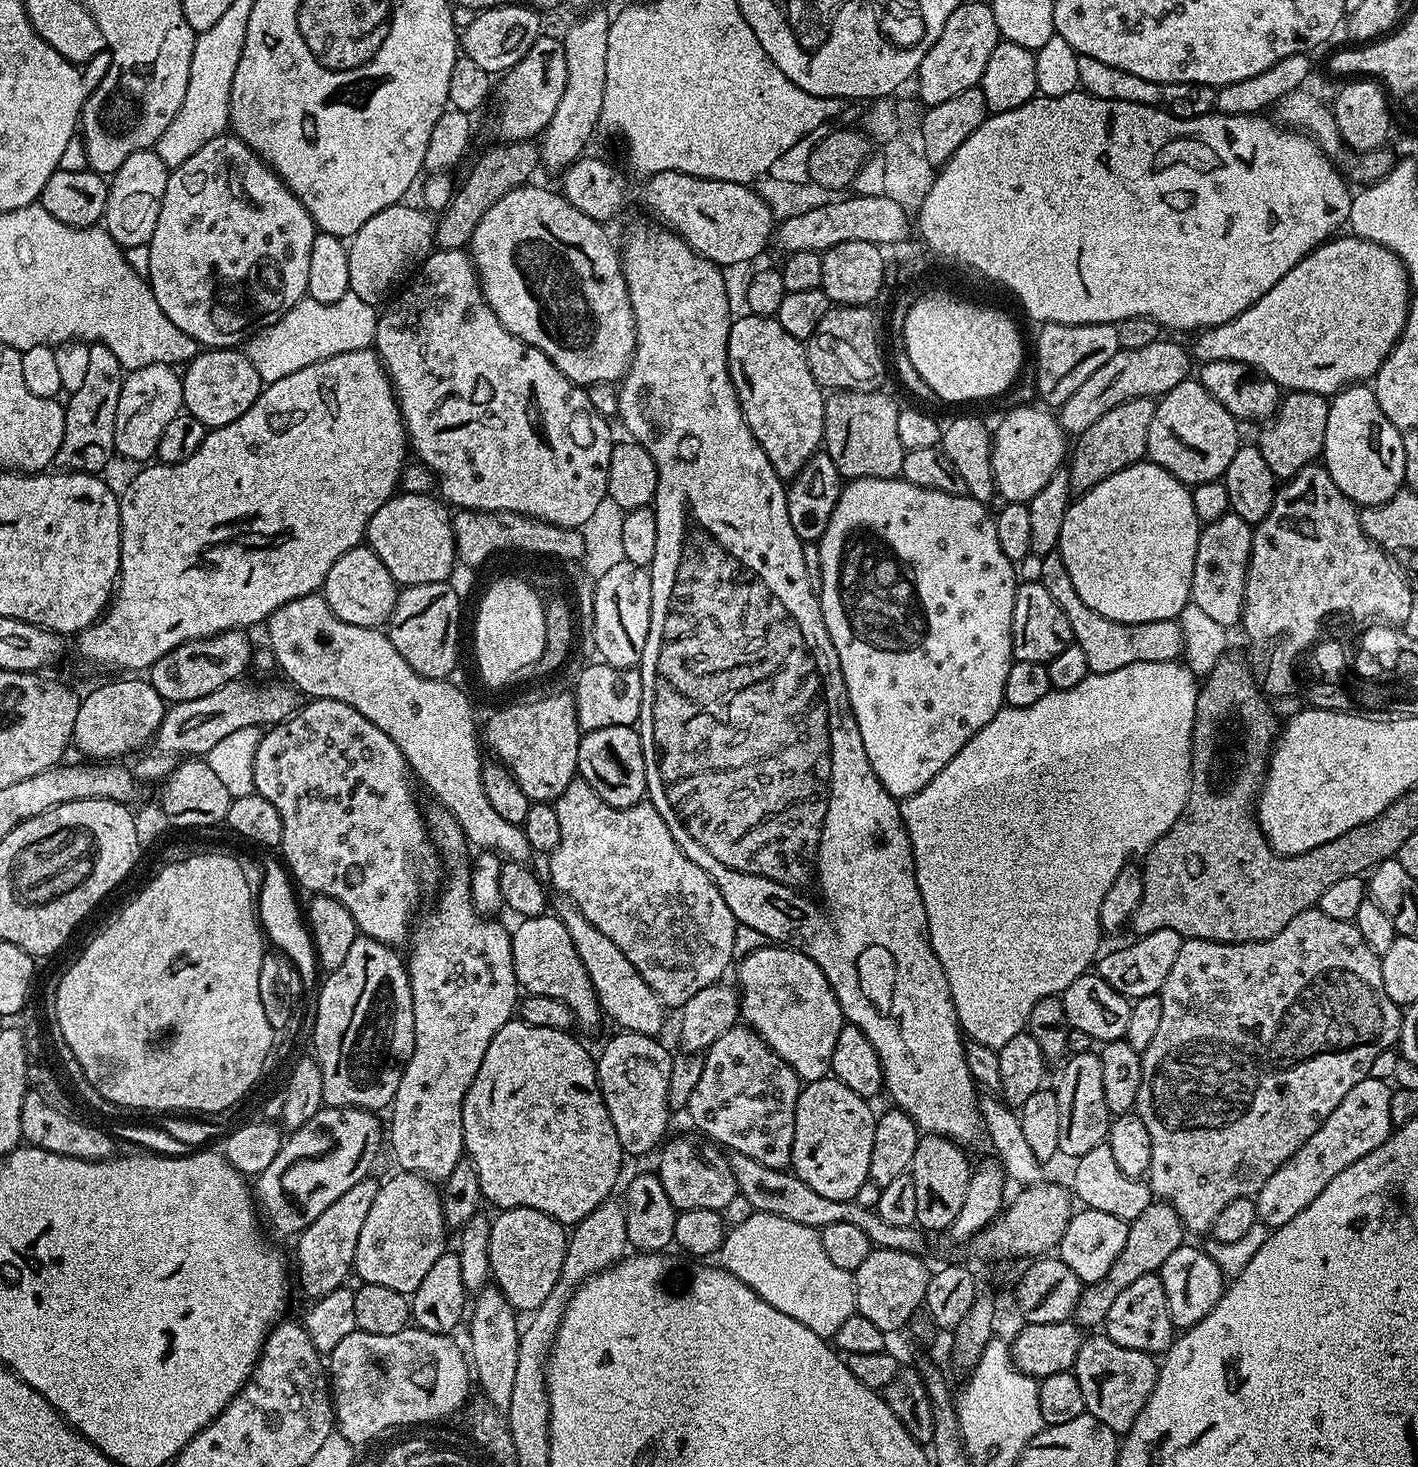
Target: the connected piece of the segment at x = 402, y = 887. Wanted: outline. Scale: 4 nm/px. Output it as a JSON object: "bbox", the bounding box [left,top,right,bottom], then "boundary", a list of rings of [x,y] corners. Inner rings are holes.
{"bbox":[254,698,438,946],"boundary":[[[315,698],[309,699],[307,703],[305,708],[303,705],[288,719],[280,724],[271,725],[261,735],[258,754],[254,754],[255,795],[266,798],[266,802],[271,802],[274,810],[278,810],[278,818],[282,818],[282,842],[279,851],[284,852],[282,860],[291,879],[300,888],[304,887],[308,894],[329,896],[342,902],[342,906],[346,906],[346,910],[350,910],[350,918],[354,918],[359,935],[369,936],[389,946],[400,946],[403,940],[405,943],[409,939],[410,929],[413,927],[414,917],[417,915],[416,903],[420,900],[420,887],[424,884],[424,876],[420,871],[423,870],[424,864],[430,863],[432,859],[435,861],[438,856],[431,839],[429,839],[425,813],[422,808],[420,812],[419,806],[416,805],[416,792],[412,789],[412,784],[414,785],[412,770],[400,747],[382,729],[374,726],[374,722],[362,718],[362,714],[358,714],[358,710],[354,710],[354,706],[346,706],[346,702],[337,700]]]}

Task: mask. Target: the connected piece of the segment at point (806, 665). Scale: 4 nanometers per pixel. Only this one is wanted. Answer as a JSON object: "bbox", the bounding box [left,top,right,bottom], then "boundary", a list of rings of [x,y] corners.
{"bbox":[618,223,982,1142],"boundary":[[[659,223],[640,224],[628,236],[624,248],[622,244],[622,255],[620,265],[624,267],[624,277],[626,286],[630,294],[630,306],[632,307],[632,316],[636,319],[636,349],[632,355],[632,361],[628,367],[628,373],[618,384],[618,417],[619,423],[624,423],[624,428],[628,431],[627,435],[636,443],[640,444],[654,458],[654,466],[658,470],[658,486],[656,487],[656,498],[654,507],[656,517],[658,518],[658,543],[654,549],[654,558],[650,565],[652,573],[652,597],[650,598],[650,634],[646,634],[646,646],[642,650],[642,658],[638,665],[638,671],[642,678],[642,710],[638,721],[638,731],[640,741],[642,742],[642,754],[646,762],[646,786],[648,787],[646,796],[662,814],[662,822],[670,826],[670,834],[674,834],[674,842],[678,842],[680,849],[718,886],[720,893],[726,898],[726,906],[734,914],[737,925],[753,928],[760,936],[765,936],[765,941],[775,942],[780,946],[787,946],[796,949],[796,951],[806,954],[826,974],[834,994],[838,998],[840,1008],[844,1011],[844,1018],[847,1023],[855,1024],[870,1038],[870,1044],[880,1059],[880,1065],[884,1071],[883,1091],[888,1092],[888,1096],[893,1100],[895,1107],[899,1111],[905,1112],[911,1120],[916,1123],[917,1129],[921,1133],[931,1134],[934,1136],[948,1136],[957,1142],[972,1140],[976,1136],[976,1131],[981,1131],[982,1121],[978,1111],[978,1085],[970,1074],[970,1066],[966,1064],[966,1054],[964,1053],[965,1037],[960,1031],[958,1014],[954,1010],[954,998],[950,994],[950,982],[946,982],[946,970],[942,970],[942,962],[938,962],[938,954],[934,954],[930,934],[928,933],[928,923],[926,922],[926,906],[922,906],[922,894],[918,890],[918,878],[916,877],[916,867],[912,857],[912,847],[906,826],[900,817],[900,805],[897,797],[891,796],[884,787],[882,782],[874,774],[870,766],[870,758],[866,758],[866,746],[862,746],[862,734],[858,734],[858,722],[852,713],[852,707],[846,694],[846,682],[842,678],[842,666],[838,662],[838,650],[834,650],[834,642],[830,642],[830,634],[826,630],[826,622],[822,618],[820,609],[820,597],[817,589],[814,587],[814,580],[808,577],[808,560],[804,557],[805,545],[794,534],[794,526],[790,526],[790,510],[788,509],[788,493],[786,491],[785,481],[781,480],[780,475],[770,466],[770,458],[766,458],[766,450],[754,438],[746,418],[742,414],[742,406],[738,402],[738,394],[734,390],[734,382],[728,373],[728,335],[732,329],[734,311],[732,304],[728,301],[728,284],[724,281],[724,276],[717,265],[712,264],[704,256],[699,256],[693,248],[686,243],[676,233],[671,232],[669,228],[661,226]]]}

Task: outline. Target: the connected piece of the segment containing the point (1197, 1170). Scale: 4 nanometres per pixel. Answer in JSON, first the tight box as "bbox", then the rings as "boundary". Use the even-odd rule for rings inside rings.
{"bbox":[1135,907,1401,1233],"boundary":[[[1319,907],[1308,908],[1298,914],[1281,932],[1269,940],[1227,944],[1213,940],[1185,939],[1182,950],[1166,982],[1162,982],[1159,993],[1162,1002],[1162,1019],[1154,1034],[1150,1046],[1142,1053],[1142,1086],[1138,1086],[1135,1115],[1146,1122],[1146,1131],[1150,1134],[1150,1166],[1146,1183],[1152,1189],[1157,1201],[1168,1204],[1180,1215],[1180,1220],[1189,1233],[1207,1233],[1212,1220],[1222,1214],[1234,1198],[1255,1197],[1266,1186],[1266,1178],[1291,1158],[1319,1130],[1322,1122],[1358,1086],[1358,1082],[1369,1079],[1370,1062],[1382,1054],[1382,1050],[1393,1047],[1400,1039],[1401,1005],[1396,1004],[1386,994],[1386,985],[1382,982],[1380,956],[1366,944],[1366,938],[1357,930],[1351,920],[1339,920],[1322,914]]]}

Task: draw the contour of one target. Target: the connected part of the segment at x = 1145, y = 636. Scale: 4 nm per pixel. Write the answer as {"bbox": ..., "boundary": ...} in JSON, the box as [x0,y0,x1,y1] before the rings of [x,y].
{"bbox":[1038,551,1184,674],"boundary":[[[1059,551],[1043,557],[1039,563],[1038,579],[1046,586],[1046,590],[1050,590],[1054,602],[1062,606],[1062,614],[1066,614],[1066,622],[1070,622],[1073,641],[1078,646],[1082,646],[1082,651],[1086,654],[1089,673],[1110,674],[1134,662],[1166,662],[1181,659],[1184,651],[1183,632],[1176,620],[1159,620],[1145,624],[1114,622],[1098,614],[1098,610],[1090,610],[1090,606],[1086,606],[1086,602],[1078,598],[1078,590],[1074,590],[1074,582],[1070,582],[1066,562],[1062,562]]]}

